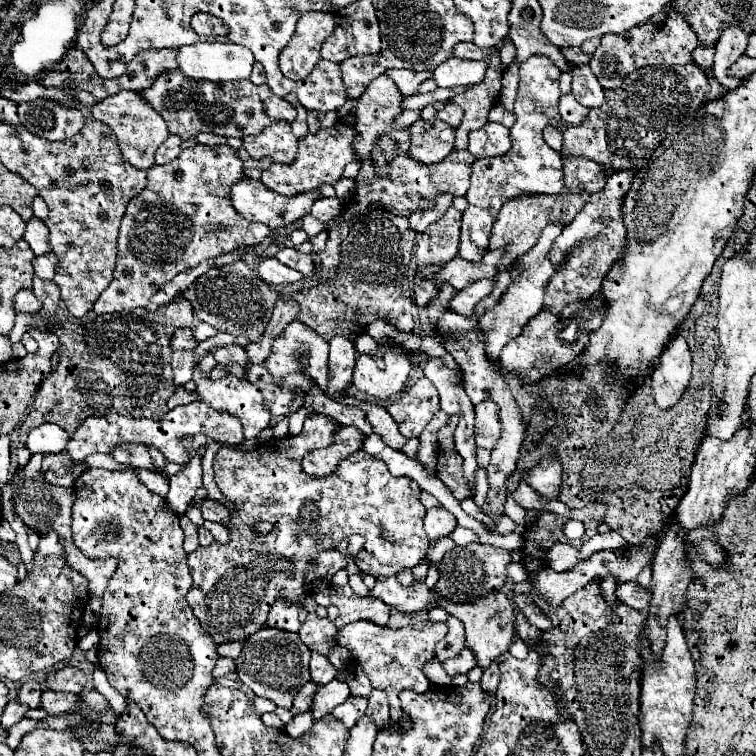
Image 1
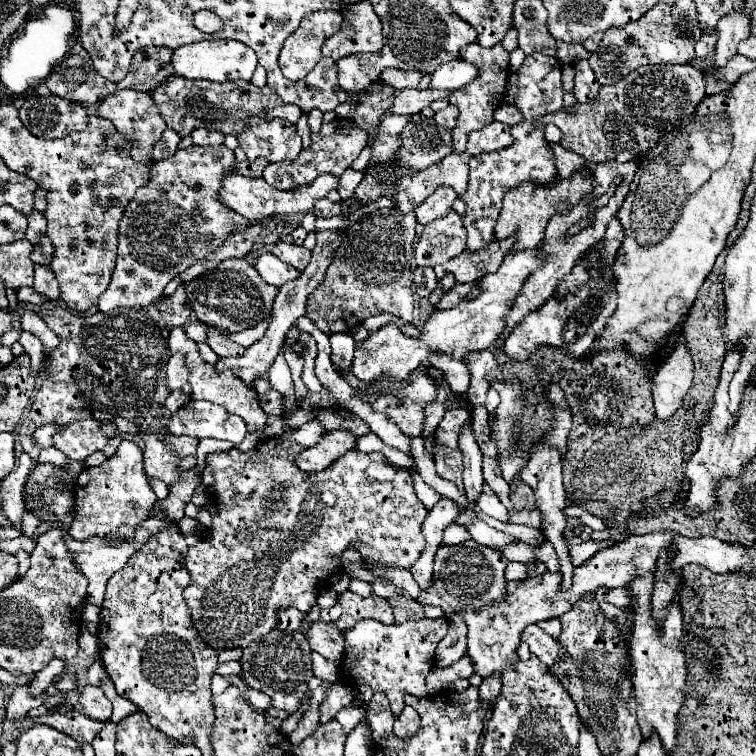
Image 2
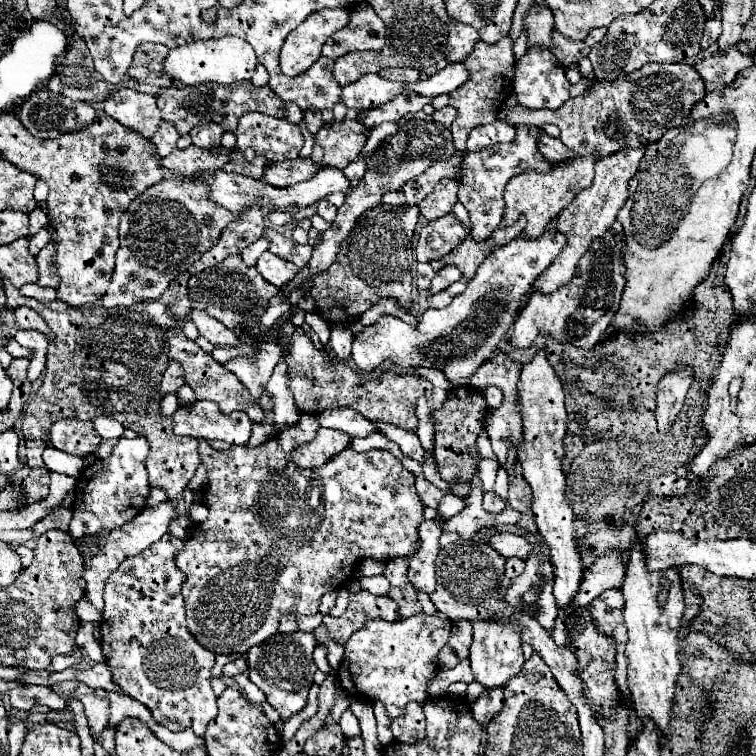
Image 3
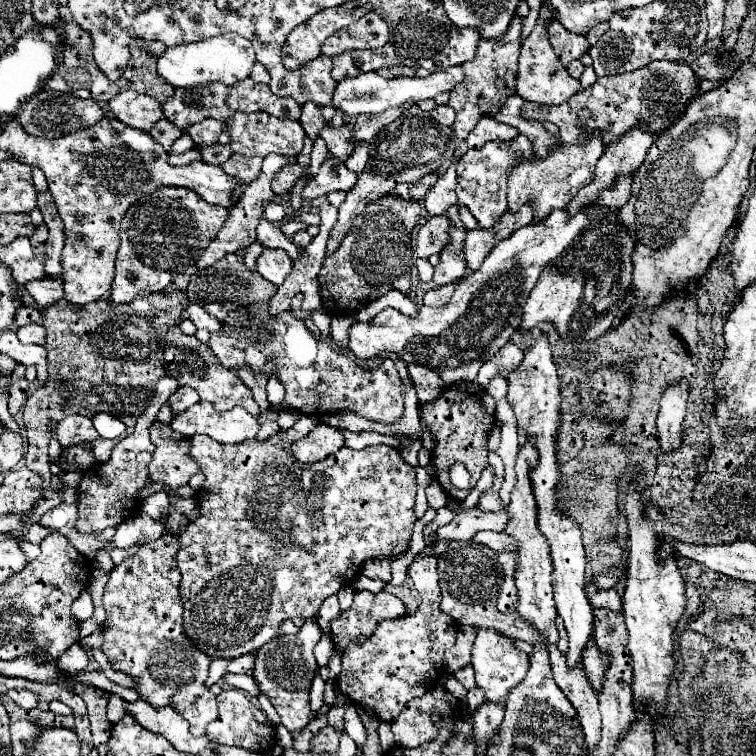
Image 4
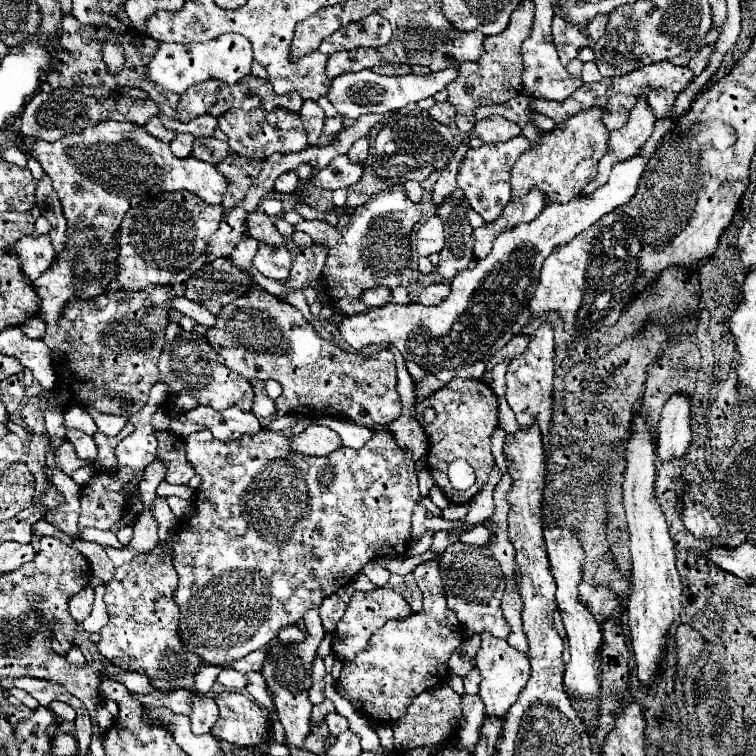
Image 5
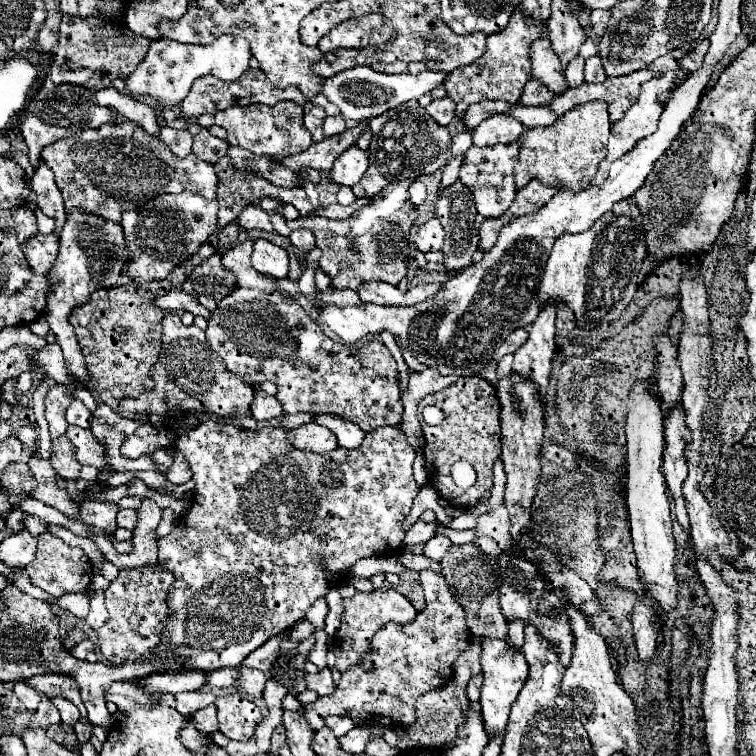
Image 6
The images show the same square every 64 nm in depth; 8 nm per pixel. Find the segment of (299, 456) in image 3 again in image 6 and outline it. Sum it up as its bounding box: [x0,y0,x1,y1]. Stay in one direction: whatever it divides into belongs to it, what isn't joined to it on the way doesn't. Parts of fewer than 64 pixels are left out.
[286,422,338,452]

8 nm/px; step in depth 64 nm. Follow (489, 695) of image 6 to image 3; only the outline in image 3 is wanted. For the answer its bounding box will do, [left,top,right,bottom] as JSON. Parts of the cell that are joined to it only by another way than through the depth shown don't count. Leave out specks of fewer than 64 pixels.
[470,620,524,690]

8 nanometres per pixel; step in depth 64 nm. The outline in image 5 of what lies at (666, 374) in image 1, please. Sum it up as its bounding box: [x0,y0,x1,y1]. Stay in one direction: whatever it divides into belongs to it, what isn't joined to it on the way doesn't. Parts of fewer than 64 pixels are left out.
[658,394,690,462]

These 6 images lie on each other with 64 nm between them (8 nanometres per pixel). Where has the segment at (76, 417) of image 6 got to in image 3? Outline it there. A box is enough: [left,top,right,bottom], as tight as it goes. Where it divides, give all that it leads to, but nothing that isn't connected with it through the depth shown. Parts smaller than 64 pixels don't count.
[50,418,102,456]

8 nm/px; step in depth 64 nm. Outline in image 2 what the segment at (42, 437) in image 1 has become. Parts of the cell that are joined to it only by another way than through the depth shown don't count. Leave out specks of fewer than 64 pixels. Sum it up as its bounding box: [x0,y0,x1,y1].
[34,426,58,448]

